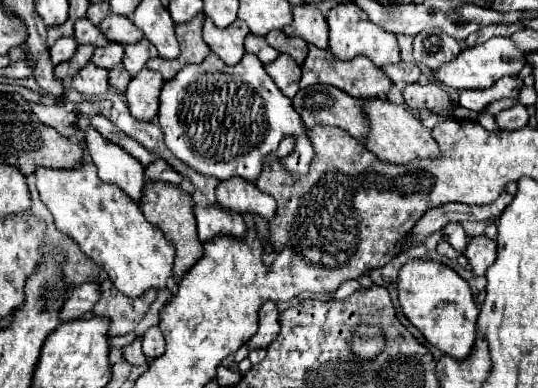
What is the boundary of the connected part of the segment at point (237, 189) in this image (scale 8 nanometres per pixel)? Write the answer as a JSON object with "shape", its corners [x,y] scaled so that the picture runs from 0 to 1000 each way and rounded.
{"shape":[[[422,461],[422,472],[407,472],[403,477],[403,523],[414,539],[426,544],[444,544],[444,549],[467,549],[467,554],[485,554],[493,570],[504,564],[504,554],[511,554],[511,513],[489,492],[481,492],[474,482],[474,472],[452,472],[452,461]]]}

